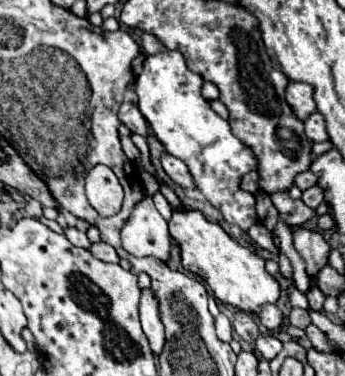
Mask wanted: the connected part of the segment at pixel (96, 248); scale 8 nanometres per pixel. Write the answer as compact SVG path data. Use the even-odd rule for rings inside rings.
M104 241L92 243L92 245L90 245L90 253L92 253L94 257L106 261L106 263L118 263L118 259L120 259L118 253L114 251L114 247L108 245L108 243L104 243Z

